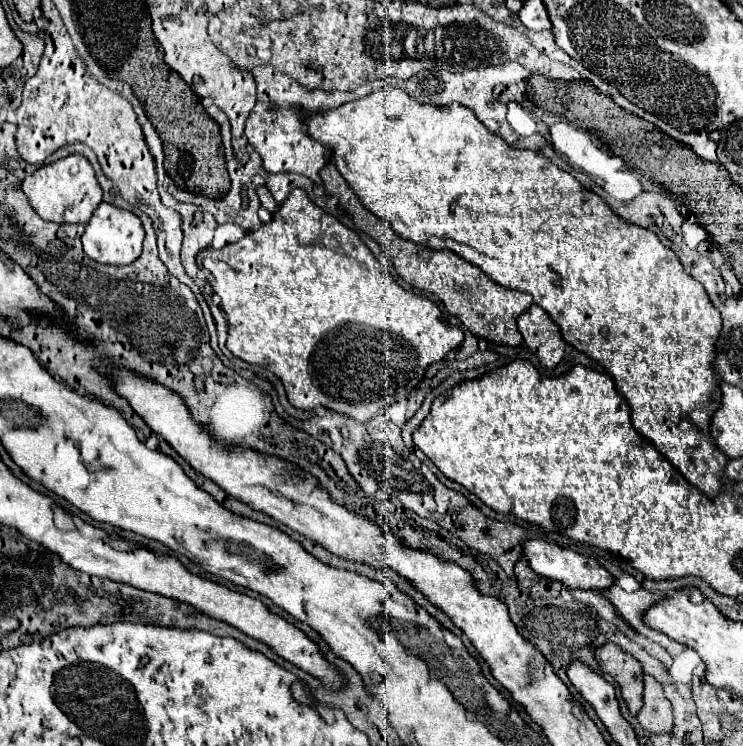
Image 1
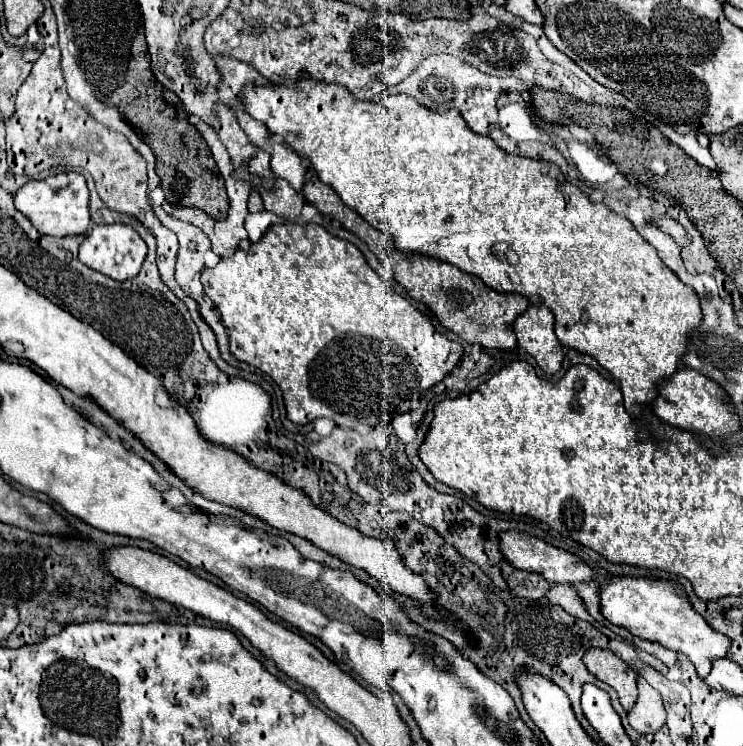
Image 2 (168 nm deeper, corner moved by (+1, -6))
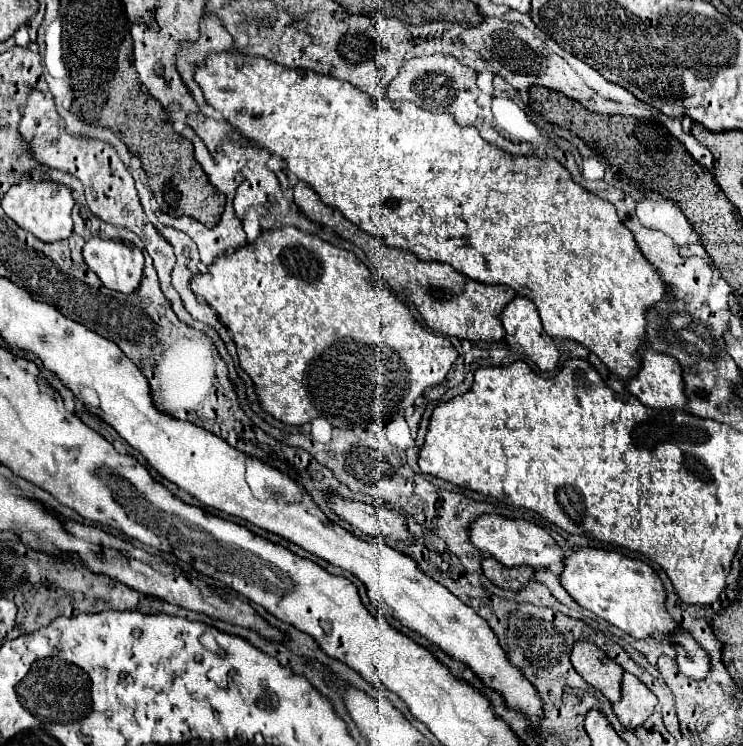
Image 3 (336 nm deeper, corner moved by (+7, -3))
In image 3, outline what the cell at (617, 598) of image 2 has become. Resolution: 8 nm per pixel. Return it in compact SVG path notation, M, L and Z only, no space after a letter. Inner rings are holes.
M573 547L573 551L563 559L559 583L583 609L593 611L597 617L635 639L651 637L653 633L671 635L675 631L675 621L665 609L663 583L655 571L639 559L595 547Z

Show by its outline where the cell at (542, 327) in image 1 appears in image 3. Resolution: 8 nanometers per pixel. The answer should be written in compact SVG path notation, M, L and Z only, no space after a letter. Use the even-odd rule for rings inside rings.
M517 295L505 305L501 323L505 329L505 341L513 351L525 353L541 371L553 371L557 367L557 345L543 331L537 307L531 299Z

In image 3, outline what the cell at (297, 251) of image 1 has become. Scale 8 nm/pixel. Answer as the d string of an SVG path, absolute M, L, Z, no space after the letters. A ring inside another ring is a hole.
M279 227L273 231L261 233L255 243L249 243L249 245L237 249L235 253L217 259L213 265L209 265L207 273L195 275L191 283L193 283L193 293L201 295L211 307L215 307L221 323L233 333L233 341L237 345L237 355L239 355L239 365L253 379L259 405L263 407L265 413L269 413L271 417L275 417L277 421L281 421L285 425L303 425L315 417L325 417L333 427L341 427L341 429L355 427L359 423L373 423L373 421L387 425L389 421L393 421L393 417L403 415L405 409L411 407L415 403L415 399L419 395L423 395L423 391L427 387L443 383L447 371L451 369L451 365L457 359L457 349L453 347L453 343L449 339L443 339L443 335L433 335L433 333L425 331L413 319L409 309L403 303L399 303L397 299L393 299L393 293L389 289L379 289L379 287L371 285L369 269L351 251L333 247L331 243L325 243L319 237L307 235L295 227Z

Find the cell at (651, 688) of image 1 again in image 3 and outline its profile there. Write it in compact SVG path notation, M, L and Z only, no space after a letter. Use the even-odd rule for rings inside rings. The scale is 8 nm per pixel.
M625 673L621 681L621 699L613 705L613 713L627 729L637 729L655 709L657 697L635 677Z

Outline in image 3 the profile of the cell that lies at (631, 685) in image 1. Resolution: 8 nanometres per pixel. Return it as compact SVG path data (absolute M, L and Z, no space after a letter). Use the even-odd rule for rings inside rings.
M575 641L571 663L575 671L597 691L601 691L611 703L621 699L621 677L623 669L613 663L605 651L601 651L595 643Z

